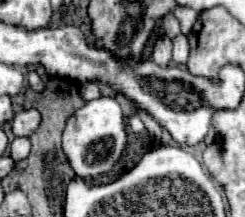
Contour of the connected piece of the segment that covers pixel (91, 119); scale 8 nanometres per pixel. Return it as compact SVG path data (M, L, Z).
M100 96L96 100L86 102L80 110L76 110L62 132L62 150L76 172L76 176L98 176L112 170L118 162L122 150L126 146L126 130L124 130L124 116L120 104L114 98Z

